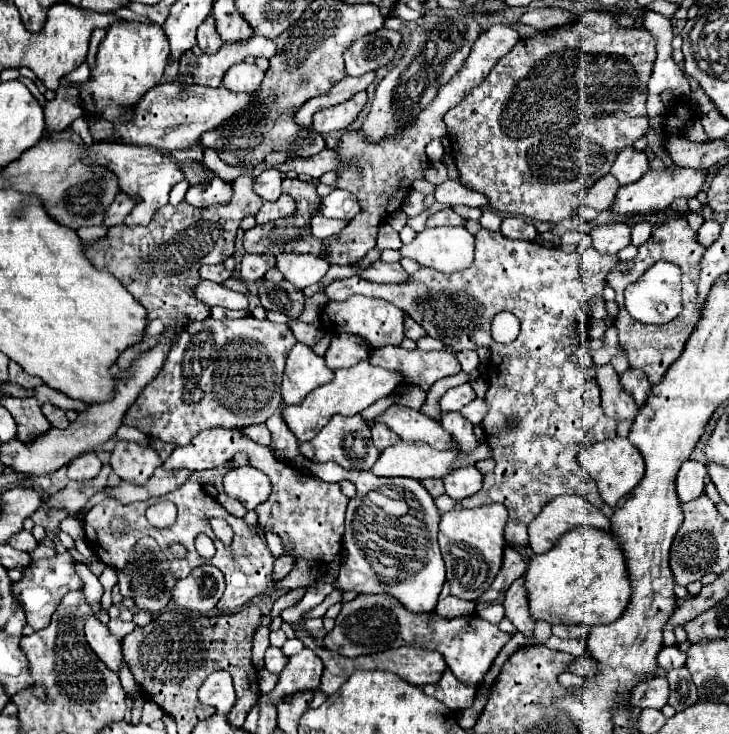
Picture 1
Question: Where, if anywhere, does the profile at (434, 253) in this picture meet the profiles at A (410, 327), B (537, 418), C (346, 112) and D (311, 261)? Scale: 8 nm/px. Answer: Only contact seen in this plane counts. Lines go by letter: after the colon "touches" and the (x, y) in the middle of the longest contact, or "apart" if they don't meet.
A: apart
B: touches (456, 270)
C: apart
D: apart

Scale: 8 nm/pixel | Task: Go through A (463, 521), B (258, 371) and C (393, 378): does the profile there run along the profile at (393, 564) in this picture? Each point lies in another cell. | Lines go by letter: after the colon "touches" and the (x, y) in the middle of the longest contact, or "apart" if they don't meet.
A: touches (440, 548)
B: touches (271, 415)
C: touches (287, 426)

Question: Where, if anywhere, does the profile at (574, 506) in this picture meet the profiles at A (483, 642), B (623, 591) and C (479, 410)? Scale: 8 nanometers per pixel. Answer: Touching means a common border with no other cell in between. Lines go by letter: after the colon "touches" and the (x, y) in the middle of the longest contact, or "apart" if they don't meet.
A: apart
B: touches (569, 530)
C: apart

